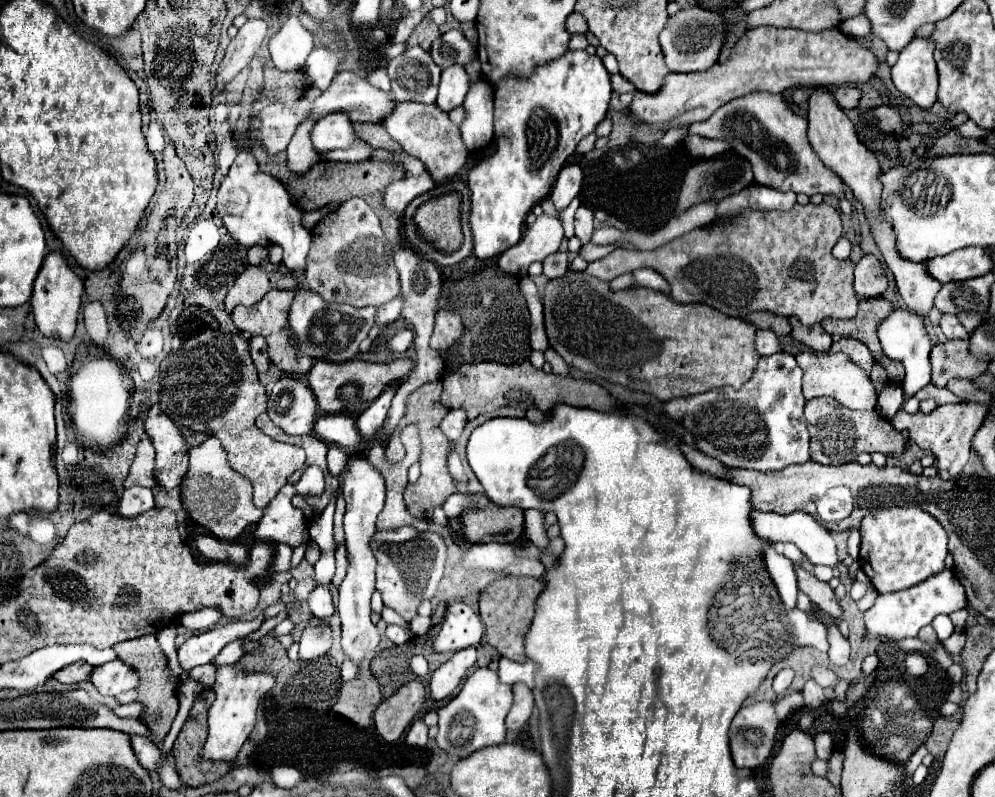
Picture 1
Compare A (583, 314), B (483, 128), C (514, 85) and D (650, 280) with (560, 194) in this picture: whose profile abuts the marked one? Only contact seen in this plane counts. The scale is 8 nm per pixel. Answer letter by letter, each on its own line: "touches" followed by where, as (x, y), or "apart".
A: apart
B: apart
C: touches (556, 179)
D: apart

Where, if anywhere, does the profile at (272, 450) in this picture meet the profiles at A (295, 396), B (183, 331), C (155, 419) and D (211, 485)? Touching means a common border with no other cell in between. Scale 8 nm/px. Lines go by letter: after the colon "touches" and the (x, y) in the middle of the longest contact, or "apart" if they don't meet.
A: touches (266, 402)
B: touches (199, 333)
C: touches (168, 415)
D: touches (236, 471)

